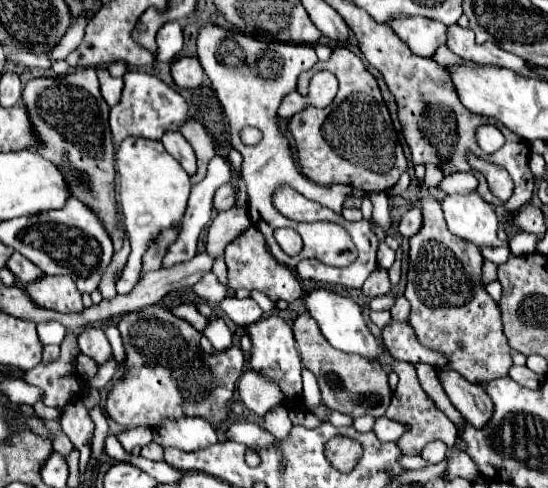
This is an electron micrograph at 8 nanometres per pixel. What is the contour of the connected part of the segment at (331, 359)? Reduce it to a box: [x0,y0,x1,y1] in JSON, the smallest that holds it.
[294,314,392,418]

